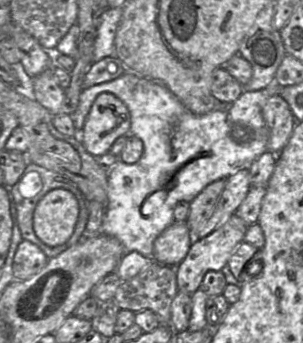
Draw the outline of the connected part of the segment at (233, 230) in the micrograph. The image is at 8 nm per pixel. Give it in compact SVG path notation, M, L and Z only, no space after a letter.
M233 214L208 236L194 239L186 257L175 268L178 291L193 294L199 289L207 272L221 271L238 245L244 241L247 227L240 217Z

